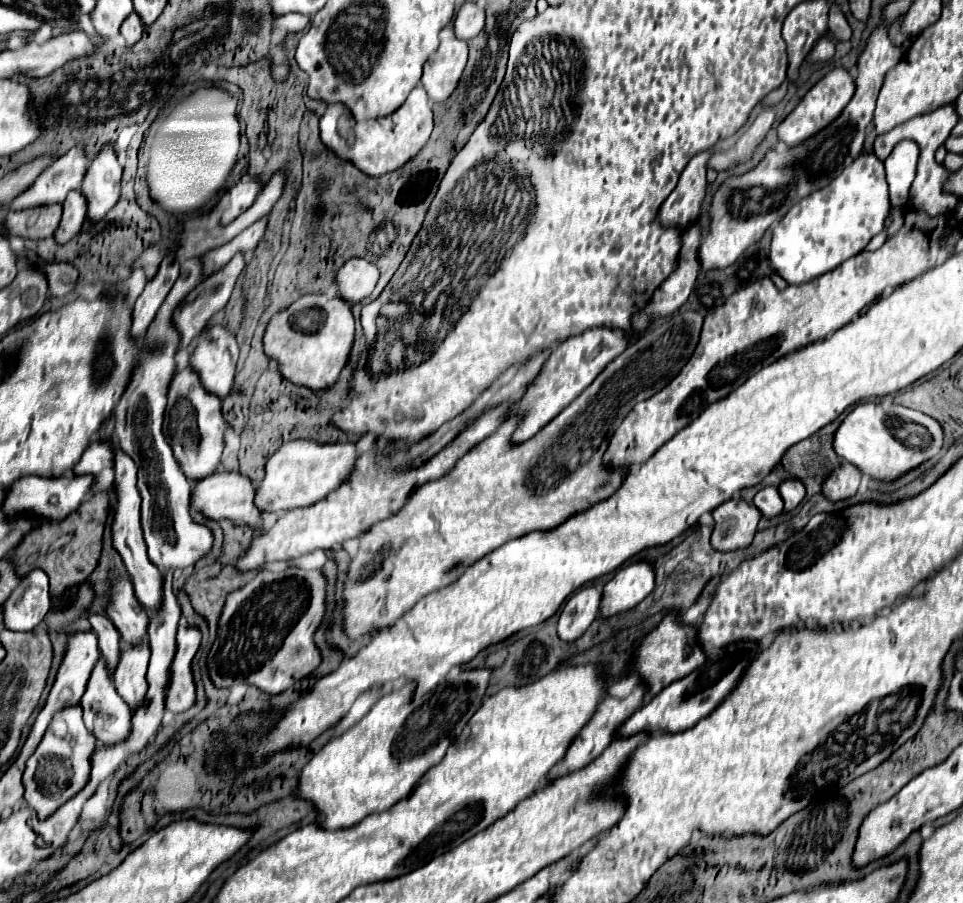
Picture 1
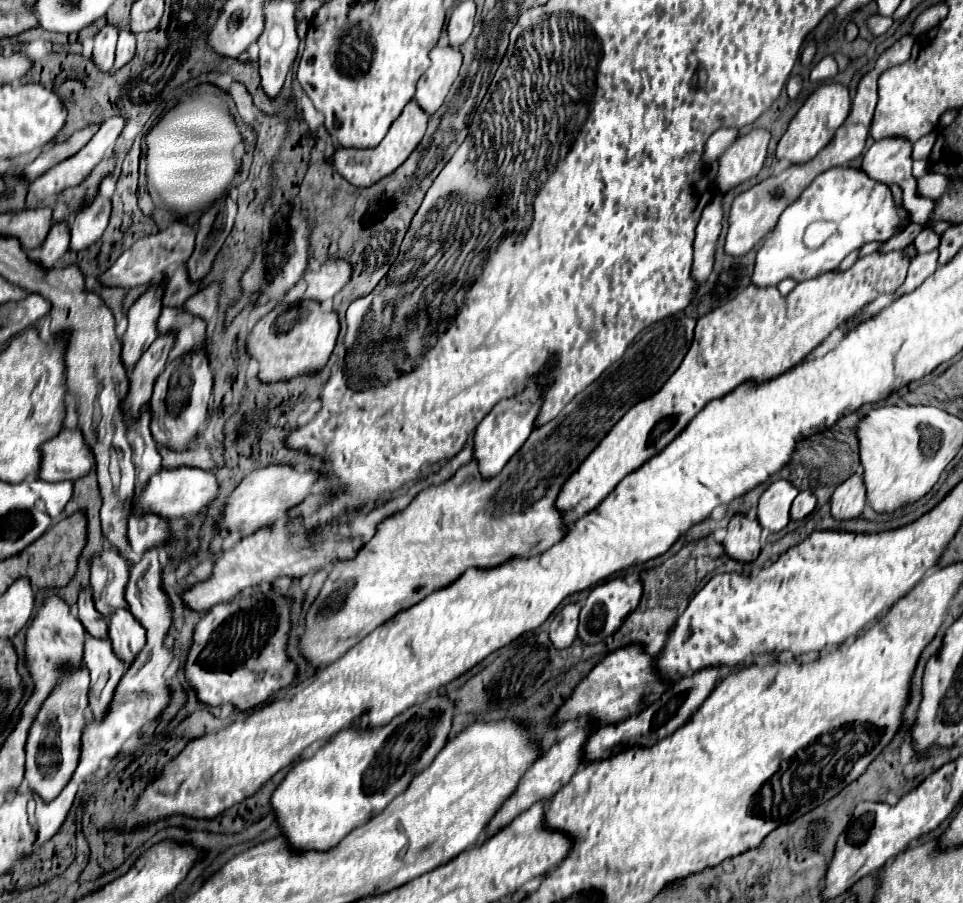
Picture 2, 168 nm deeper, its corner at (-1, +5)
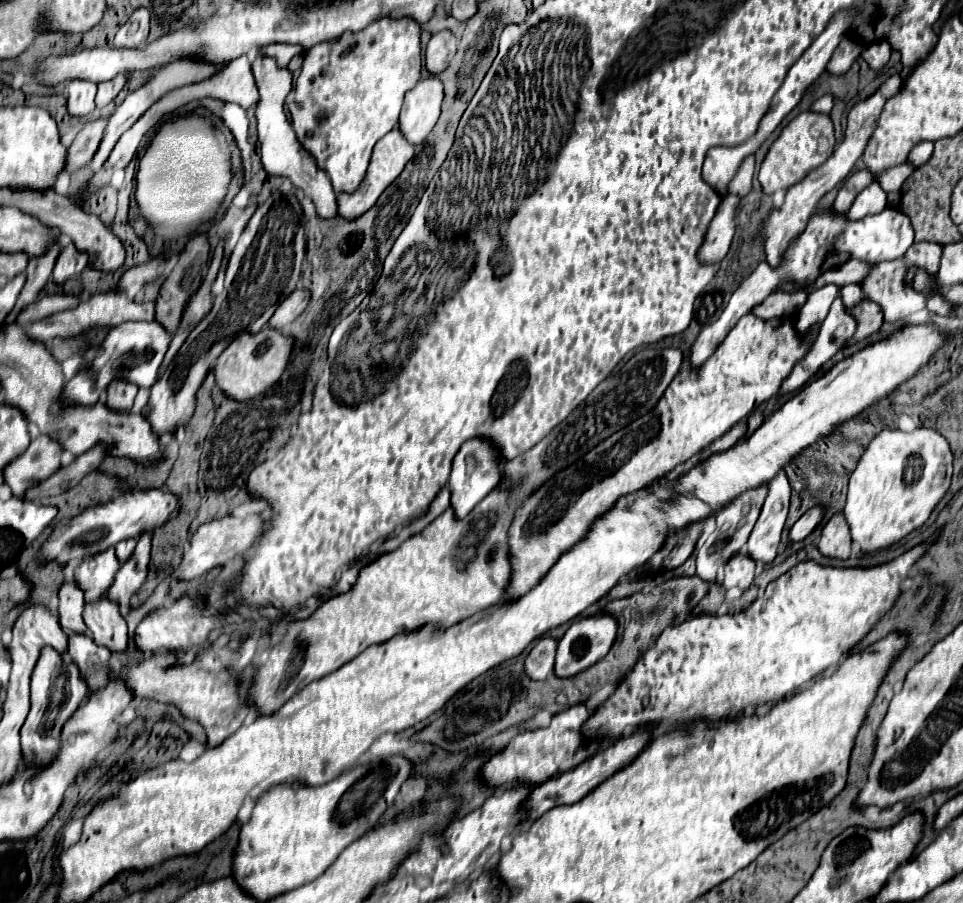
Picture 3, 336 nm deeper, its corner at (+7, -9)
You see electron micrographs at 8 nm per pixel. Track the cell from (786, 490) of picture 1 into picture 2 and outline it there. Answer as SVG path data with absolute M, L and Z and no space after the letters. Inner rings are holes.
M802 491L802 493L796 497L796 501L792 503L790 515L792 515L794 521L800 521L800 519L808 517L814 509L816 509L816 497L814 497L810 491Z

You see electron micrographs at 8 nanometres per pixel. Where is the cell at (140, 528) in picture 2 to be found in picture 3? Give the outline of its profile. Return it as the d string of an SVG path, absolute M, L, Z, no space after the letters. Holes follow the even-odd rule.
M126 539L126 541L120 541L116 545L116 555L120 559L120 563L126 563L128 561L128 555L132 555L132 549L136 547L136 539Z

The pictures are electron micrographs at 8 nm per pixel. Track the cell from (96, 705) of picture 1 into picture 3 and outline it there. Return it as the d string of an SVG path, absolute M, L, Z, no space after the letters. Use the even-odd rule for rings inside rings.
M68 633L68 653L76 667L80 669L82 679L90 687L90 691L98 691L110 683L108 675L112 675L110 657L112 653L106 647L92 643L92 639L84 633Z

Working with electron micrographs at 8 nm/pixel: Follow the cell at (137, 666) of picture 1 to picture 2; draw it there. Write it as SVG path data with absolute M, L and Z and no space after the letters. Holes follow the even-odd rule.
M116 609L108 621L108 637L112 641L114 653L130 665L132 659L142 651L146 645L146 633L140 621L128 609Z

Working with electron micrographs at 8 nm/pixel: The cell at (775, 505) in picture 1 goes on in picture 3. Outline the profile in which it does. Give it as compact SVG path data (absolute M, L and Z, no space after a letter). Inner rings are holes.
M780 471L768 483L768 497L746 543L746 553L752 555L754 561L760 563L774 561L780 535L788 517L788 509L790 509L790 485L784 471Z

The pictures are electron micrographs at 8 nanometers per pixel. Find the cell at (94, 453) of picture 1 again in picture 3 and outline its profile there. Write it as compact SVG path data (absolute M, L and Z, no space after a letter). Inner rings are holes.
M48 435L36 437L30 447L4 469L4 479L16 497L24 497L28 487L36 487L60 469L62 447Z

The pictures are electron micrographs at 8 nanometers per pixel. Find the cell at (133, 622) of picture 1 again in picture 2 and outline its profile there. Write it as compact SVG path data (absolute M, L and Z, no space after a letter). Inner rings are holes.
M100 549L90 563L90 585L94 605L100 613L110 615L116 609L128 607L124 601L124 585L128 583L130 561L116 549Z

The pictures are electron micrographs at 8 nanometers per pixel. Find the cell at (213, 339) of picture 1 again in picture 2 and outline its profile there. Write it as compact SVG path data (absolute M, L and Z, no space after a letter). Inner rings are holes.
M164 307L158 317L158 333L174 335L174 347L168 355L168 359L176 359L182 353L188 353L192 349L200 349L206 341L206 323L200 317L194 317L192 313L184 309L170 309Z

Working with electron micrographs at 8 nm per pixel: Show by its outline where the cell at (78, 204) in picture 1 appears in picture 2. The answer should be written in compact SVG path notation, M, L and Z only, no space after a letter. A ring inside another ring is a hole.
M54 225L54 227L50 229L46 241L44 241L38 249L28 251L28 257L30 257L32 261L36 261L38 265L42 265L44 269L52 269L54 261L66 253L68 241L70 241L68 225Z

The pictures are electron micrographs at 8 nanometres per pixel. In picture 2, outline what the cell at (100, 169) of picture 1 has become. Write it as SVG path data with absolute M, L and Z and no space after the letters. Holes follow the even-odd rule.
M96 195L96 201L76 213L76 217L70 221L70 251L82 251L94 245L102 237L108 217L110 201Z

